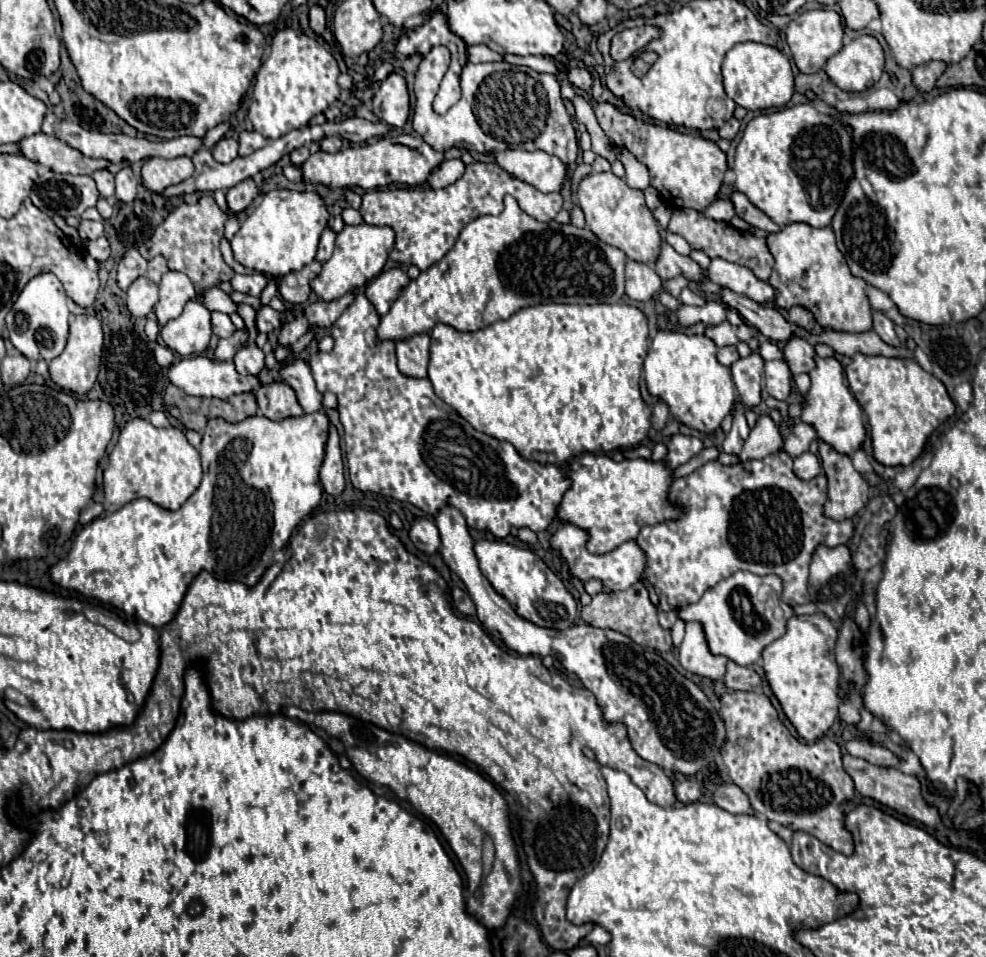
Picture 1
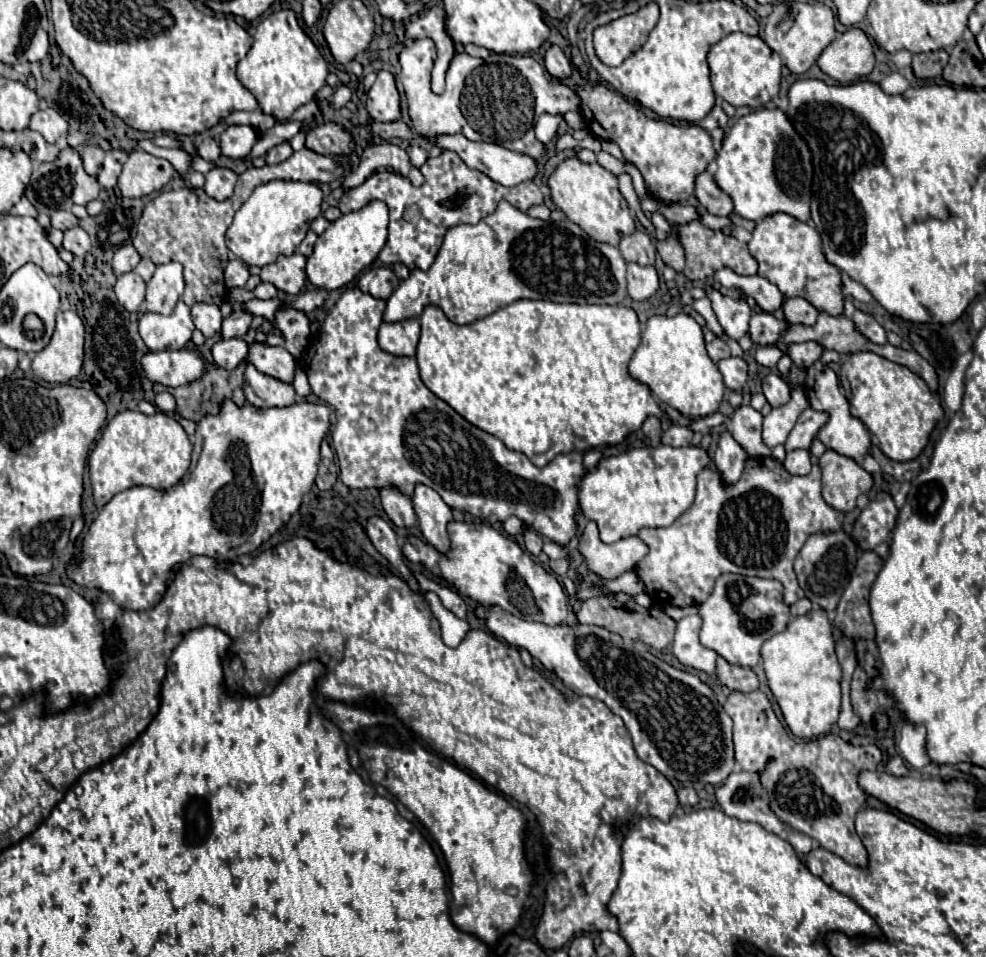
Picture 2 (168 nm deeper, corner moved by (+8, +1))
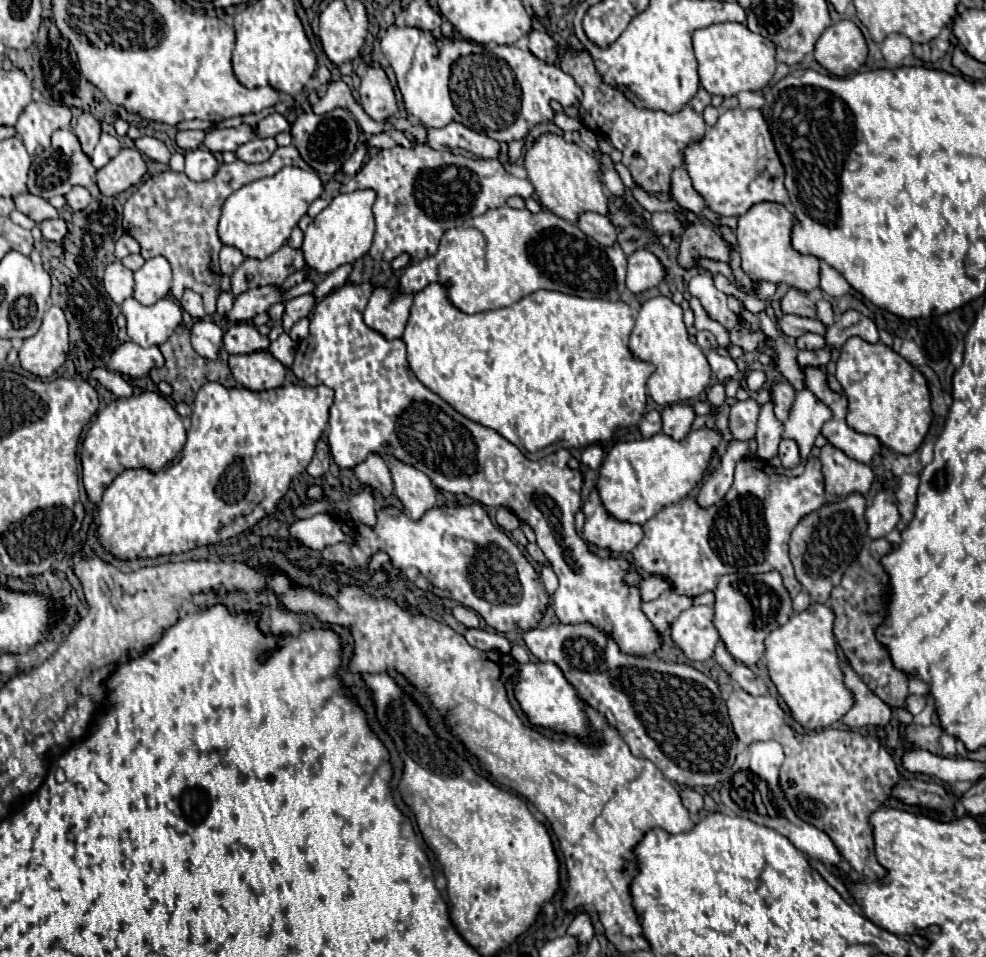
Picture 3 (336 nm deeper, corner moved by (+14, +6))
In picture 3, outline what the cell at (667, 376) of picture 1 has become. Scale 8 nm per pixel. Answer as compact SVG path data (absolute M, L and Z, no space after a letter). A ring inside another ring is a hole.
M667 296L651 298L641 306L631 332L629 350L633 358L655 364L655 372L647 380L647 390L661 406L701 398L711 384L711 366L701 348L689 340L681 306L677 306Z

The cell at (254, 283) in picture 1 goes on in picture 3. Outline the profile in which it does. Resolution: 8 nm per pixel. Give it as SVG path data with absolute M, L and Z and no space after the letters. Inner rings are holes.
M223 246L221 254L219 254L219 260L221 260L221 272L227 274L227 276L231 276L239 268L239 264L245 260L245 256L237 248Z

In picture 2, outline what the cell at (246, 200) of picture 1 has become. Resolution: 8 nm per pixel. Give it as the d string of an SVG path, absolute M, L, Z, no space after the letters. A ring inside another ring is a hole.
M213 167L211 171L205 173L203 191L209 197L217 199L217 201L225 201L227 197L231 197L235 183L237 183L237 175L231 169L227 169L227 167Z

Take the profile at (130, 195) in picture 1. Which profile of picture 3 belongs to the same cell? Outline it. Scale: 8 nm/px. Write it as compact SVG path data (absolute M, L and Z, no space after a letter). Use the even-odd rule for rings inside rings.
M101 134L101 140L99 140L99 144L97 144L97 148L95 148L93 156L91 156L93 166L97 170L101 170L105 164L109 164L119 154L119 150L121 150L121 144L119 144L119 140L115 136Z

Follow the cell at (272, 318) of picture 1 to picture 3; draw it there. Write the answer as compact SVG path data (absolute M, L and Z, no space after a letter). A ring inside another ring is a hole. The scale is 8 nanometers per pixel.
M305 294L305 296L299 296L299 298L293 298L289 302L285 302L285 312L283 312L283 328L285 332L289 334L293 324L307 316L311 310L313 310L313 304L315 304L315 298L313 294Z

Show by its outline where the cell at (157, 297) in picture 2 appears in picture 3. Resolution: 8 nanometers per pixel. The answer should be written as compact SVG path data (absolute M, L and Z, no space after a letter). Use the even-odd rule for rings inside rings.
M163 256L147 260L135 272L135 294L133 298L145 306L165 298L171 290L171 266Z

